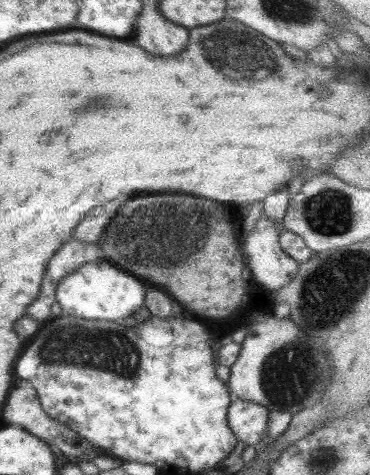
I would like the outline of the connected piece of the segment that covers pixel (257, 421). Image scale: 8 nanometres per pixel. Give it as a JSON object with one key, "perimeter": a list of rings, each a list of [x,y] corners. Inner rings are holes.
{"perimeter":[[[232,398],[226,410],[226,419],[230,431],[237,442],[257,449],[257,444],[266,435],[268,410],[246,400]]]}

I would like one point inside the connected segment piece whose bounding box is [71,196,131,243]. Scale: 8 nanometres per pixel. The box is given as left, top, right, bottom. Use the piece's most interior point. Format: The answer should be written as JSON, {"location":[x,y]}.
{"location":[89,228]}

